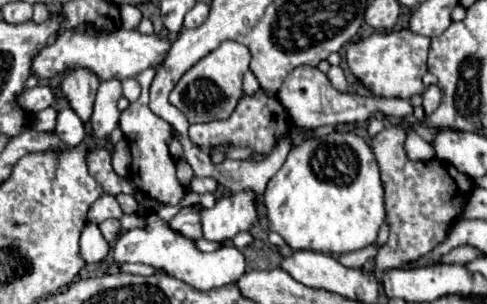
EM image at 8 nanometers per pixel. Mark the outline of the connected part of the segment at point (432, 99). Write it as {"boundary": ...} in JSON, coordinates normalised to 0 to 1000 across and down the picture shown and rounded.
{"boundary":[[[887,276],[887,283],[879,283],[879,289],[871,296],[867,322],[871,322],[871,342],[867,342],[867,349],[871,349],[875,375],[887,375],[887,368],[899,355],[903,329],[908,329],[908,303],[903,303],[903,289],[899,289],[895,276]]]}

